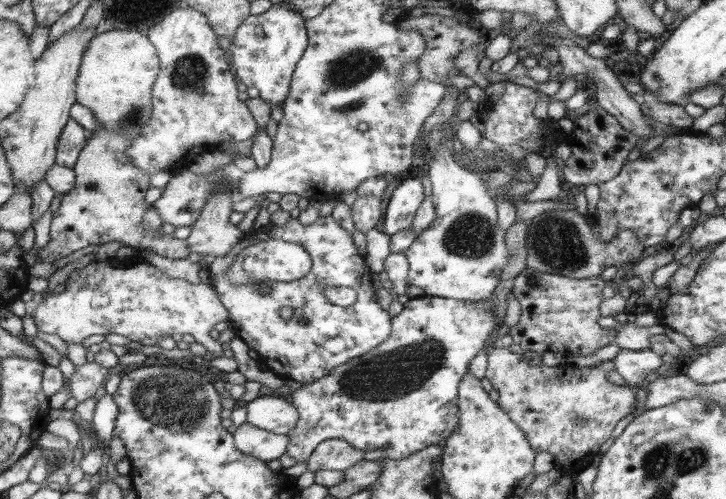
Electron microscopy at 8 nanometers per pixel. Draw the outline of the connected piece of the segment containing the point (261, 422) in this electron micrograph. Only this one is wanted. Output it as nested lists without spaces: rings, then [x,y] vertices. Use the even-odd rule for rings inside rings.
[[[262,396],[244,406],[246,421],[270,433],[287,436],[299,420],[294,406],[281,397]]]

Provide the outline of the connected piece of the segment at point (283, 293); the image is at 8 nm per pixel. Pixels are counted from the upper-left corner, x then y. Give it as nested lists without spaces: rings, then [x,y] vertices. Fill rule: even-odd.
[[[332,215],[320,216],[314,223],[306,226],[300,223],[299,218],[290,217],[281,226],[269,224],[260,228],[252,228],[252,231],[244,234],[244,237],[234,244],[234,254],[258,241],[268,239],[280,239],[284,242],[299,244],[304,250],[307,250],[313,262],[309,274],[292,282],[269,282],[270,293],[260,295],[262,283],[238,284],[236,286],[228,280],[226,269],[230,267],[230,258],[222,255],[211,261],[207,267],[210,280],[212,280],[211,285],[218,292],[219,298],[230,314],[229,322],[235,335],[242,338],[250,349],[257,352],[260,362],[268,370],[281,378],[296,380],[305,385],[322,378],[328,374],[328,371],[347,363],[353,358],[371,352],[376,346],[382,345],[384,341],[388,340],[392,316],[384,308],[380,308],[380,304],[376,304],[376,294],[374,294],[372,280],[370,280],[372,272],[367,267],[365,256],[361,255],[356,235],[344,230]],[[328,286],[354,289],[357,294],[356,302],[348,307],[338,306],[330,302],[327,295],[324,294],[324,289]],[[280,308],[292,308],[294,310],[292,317],[288,320],[280,317]],[[301,318],[306,318],[306,322],[300,323]]]

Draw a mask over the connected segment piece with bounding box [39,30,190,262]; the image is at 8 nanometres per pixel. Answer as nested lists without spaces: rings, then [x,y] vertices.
[[[130,30],[99,32],[88,46],[76,78],[75,94],[78,102],[95,114],[98,130],[93,131],[74,165],[76,184],[61,196],[60,208],[53,212],[50,241],[40,250],[40,258],[57,262],[90,244],[113,240],[133,249],[150,247],[152,252],[171,259],[188,258],[190,250],[186,240],[164,234],[162,227],[152,232],[144,230],[144,194],[150,188],[151,179],[127,154],[132,137],[152,118],[154,80],[162,66],[156,46],[147,35]]]

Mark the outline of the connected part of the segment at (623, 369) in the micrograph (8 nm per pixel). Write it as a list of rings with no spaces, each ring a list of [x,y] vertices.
[[[650,348],[646,350],[621,349],[612,359],[612,364],[616,366],[616,372],[623,376],[628,386],[636,386],[650,372],[661,371],[666,367],[662,356]]]

